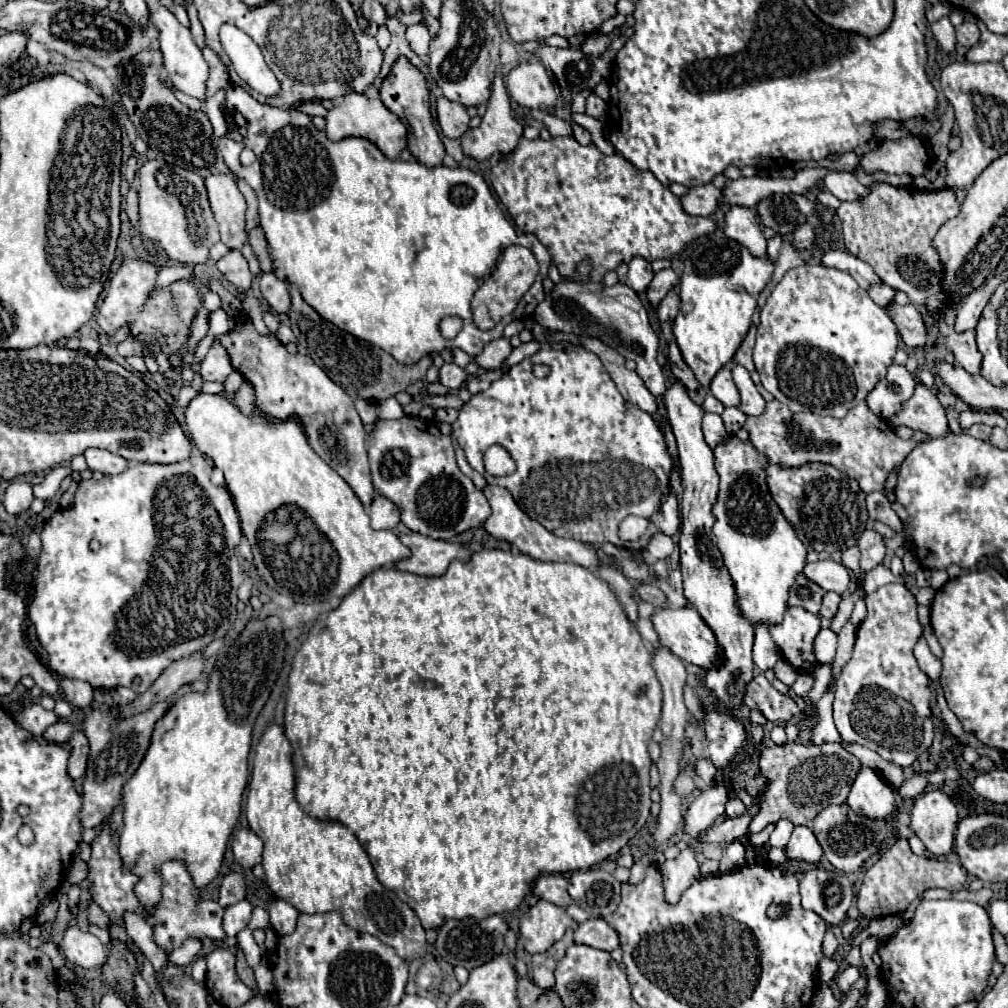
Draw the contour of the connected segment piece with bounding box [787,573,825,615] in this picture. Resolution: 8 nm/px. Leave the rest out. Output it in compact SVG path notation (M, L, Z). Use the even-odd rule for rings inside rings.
M803 573L797 575L797 585L791 587L789 591L789 601L787 605L789 607L803 607L815 615L819 615L819 609L821 609L821 597L823 597L823 589L815 583L811 583Z

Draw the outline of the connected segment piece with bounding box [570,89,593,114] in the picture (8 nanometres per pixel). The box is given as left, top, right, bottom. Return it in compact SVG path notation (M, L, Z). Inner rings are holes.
M587 89L584 90L583 92L577 93L571 103L570 111L571 113L583 113L585 112L585 104L586 104L586 99L589 96L590 93L593 92L593 89Z

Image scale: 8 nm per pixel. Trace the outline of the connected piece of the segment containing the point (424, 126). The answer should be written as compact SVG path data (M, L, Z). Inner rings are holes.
M399 59L399 63L395 63L395 67L391 69L391 75L387 75L381 85L381 101L389 111L397 113L407 123L409 127L407 149L411 151L411 155L417 157L417 161L421 161L427 167L441 165L445 157L445 147L433 125L433 117L429 111L429 89L421 71L415 71L415 67L407 63L407 59Z

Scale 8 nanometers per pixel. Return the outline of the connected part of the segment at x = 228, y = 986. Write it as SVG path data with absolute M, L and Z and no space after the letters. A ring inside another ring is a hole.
M217 947L205 957L205 961L207 961L205 987L219 1005L239 1007L253 997L253 991L247 985L243 985L243 981L235 973L233 951L225 947Z

